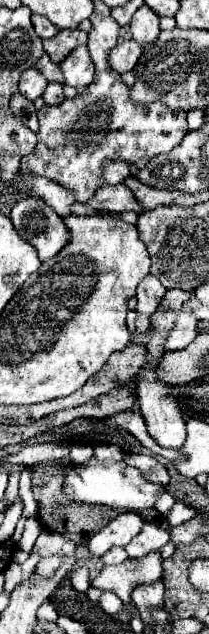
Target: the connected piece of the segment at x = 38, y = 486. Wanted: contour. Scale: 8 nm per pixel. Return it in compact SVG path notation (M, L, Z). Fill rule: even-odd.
M45 462L41 466L35 466L35 470L33 470L33 496L35 496L37 504L39 504L37 518L43 524L43 528L53 530L53 532L61 532L63 536L67 536L75 544L83 544L83 542L89 540L89 536L97 534L105 524L109 524L121 510L115 512L115 508L89 506L89 504L69 500L61 492L63 474L65 474L65 468L59 462Z

